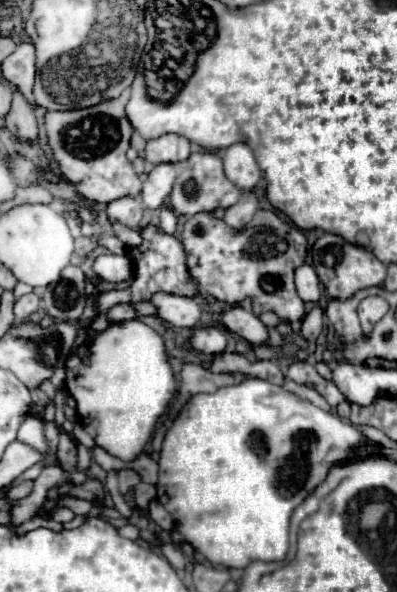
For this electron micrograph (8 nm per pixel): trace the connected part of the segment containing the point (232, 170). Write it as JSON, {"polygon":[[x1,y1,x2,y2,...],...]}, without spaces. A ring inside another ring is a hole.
{"polygon":[[232,144,224,150,224,174,240,190,254,190,262,178,258,162,246,144]]}

